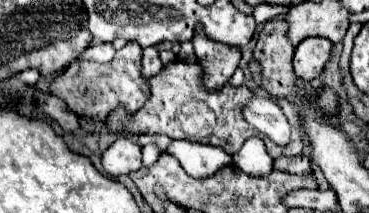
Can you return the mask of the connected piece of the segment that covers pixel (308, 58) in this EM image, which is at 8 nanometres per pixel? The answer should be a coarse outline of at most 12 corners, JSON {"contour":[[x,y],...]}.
{"contour":[[306,38],[296,46],[294,72],[312,82],[330,58],[332,42]]}

